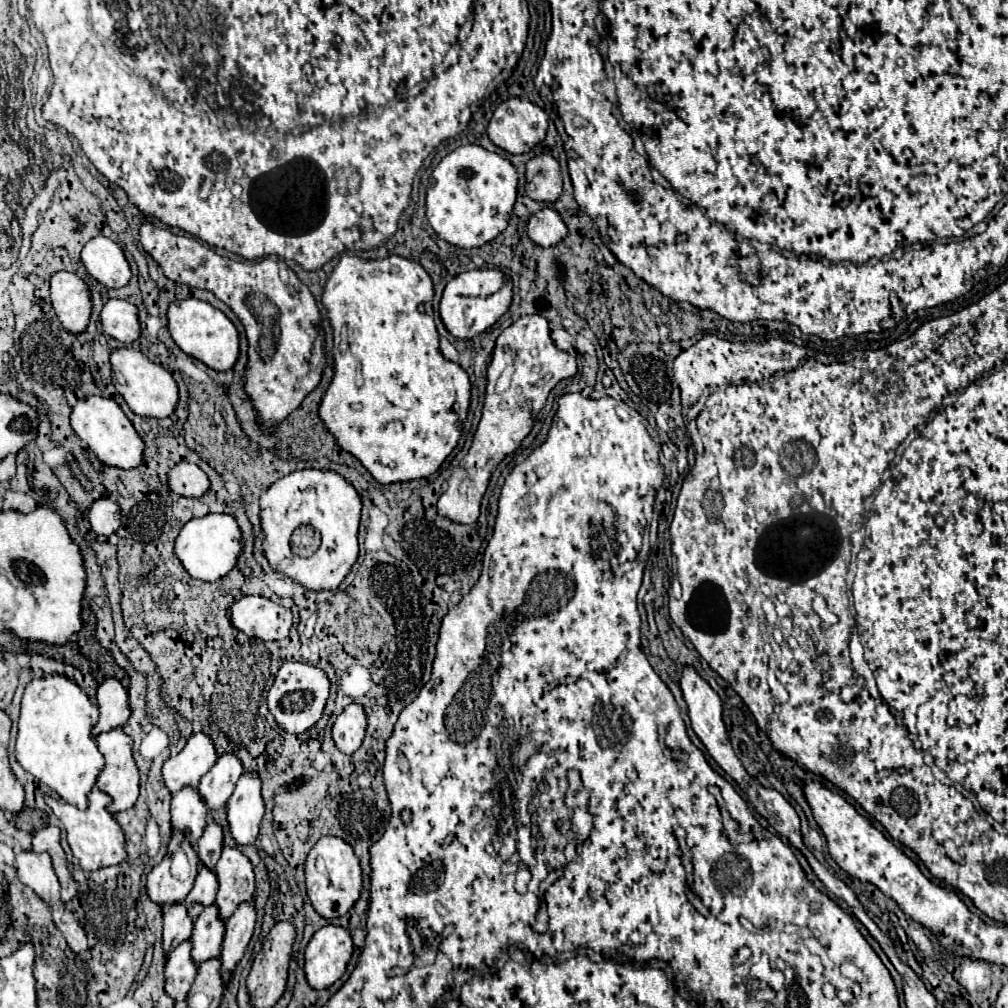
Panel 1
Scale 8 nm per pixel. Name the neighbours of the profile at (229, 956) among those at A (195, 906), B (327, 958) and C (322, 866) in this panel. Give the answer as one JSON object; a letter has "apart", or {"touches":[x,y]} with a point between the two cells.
{"A":"apart","B":"apart","C":"apart"}

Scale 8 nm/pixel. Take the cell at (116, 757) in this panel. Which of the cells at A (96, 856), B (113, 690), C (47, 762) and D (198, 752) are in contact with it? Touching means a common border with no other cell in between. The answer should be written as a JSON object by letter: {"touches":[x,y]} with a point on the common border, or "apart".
{"A":{"touches":[108,795]},"B":{"touches":[107,730]},"C":{"touches":[103,758]},"D":"apart"}

